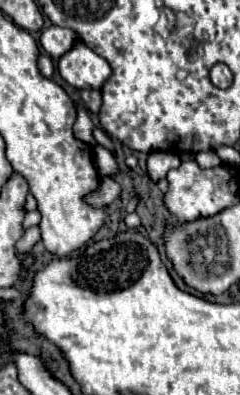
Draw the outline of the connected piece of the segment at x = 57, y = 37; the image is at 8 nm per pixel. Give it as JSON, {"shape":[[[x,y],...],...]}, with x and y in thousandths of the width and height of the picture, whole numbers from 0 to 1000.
{"shape":[[[204,66],[196,76],[171,81],[171,116],[179,127],[213,142],[213,147],[246,147],[263,142],[313,106],[321,86],[288,71],[254,71],[254,66]]]}

